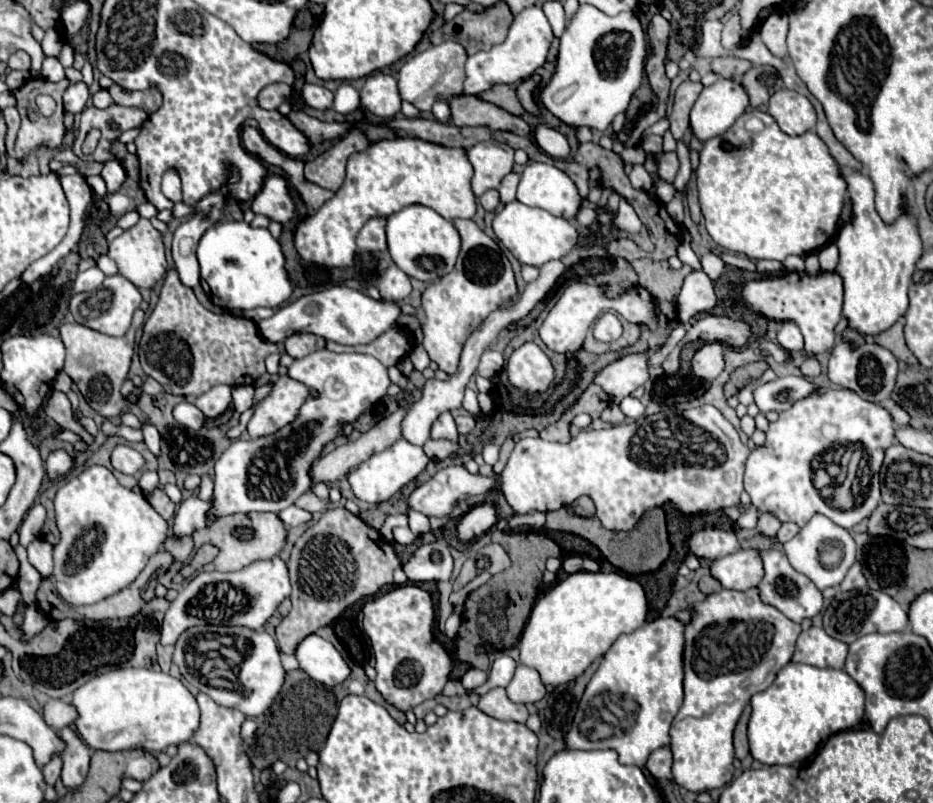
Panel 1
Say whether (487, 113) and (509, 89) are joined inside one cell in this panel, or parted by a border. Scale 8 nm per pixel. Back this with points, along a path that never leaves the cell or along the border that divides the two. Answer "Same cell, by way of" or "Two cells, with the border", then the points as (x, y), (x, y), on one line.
Two cells, with the border (478, 96), (481, 100), (491, 102), (491, 104), (495, 104), (495, 106), (499, 106), (499, 108), (514, 114)

